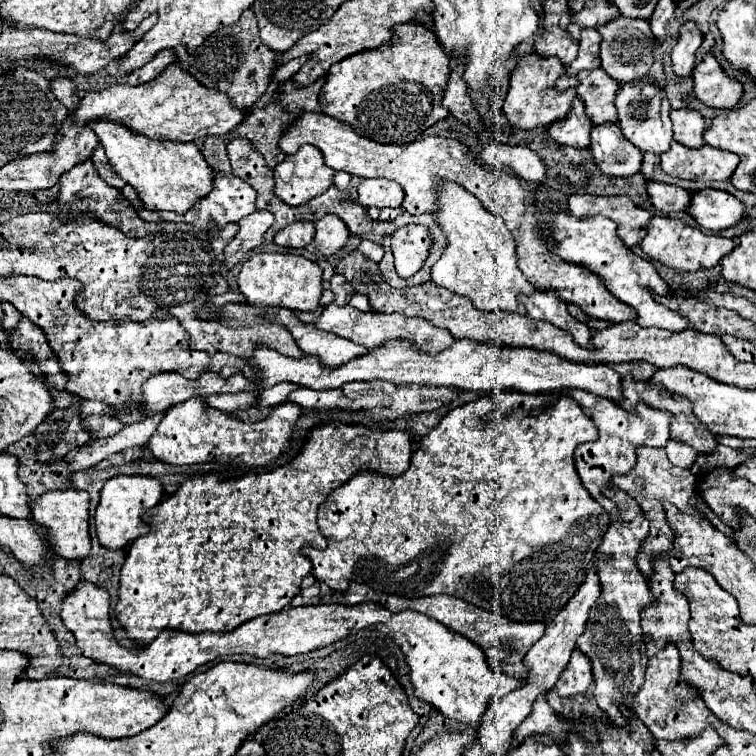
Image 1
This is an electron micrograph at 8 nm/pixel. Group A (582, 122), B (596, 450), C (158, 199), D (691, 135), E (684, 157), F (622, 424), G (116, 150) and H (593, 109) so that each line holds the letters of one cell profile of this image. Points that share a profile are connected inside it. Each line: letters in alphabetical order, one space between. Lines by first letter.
A
B F
C G
D
E
H

